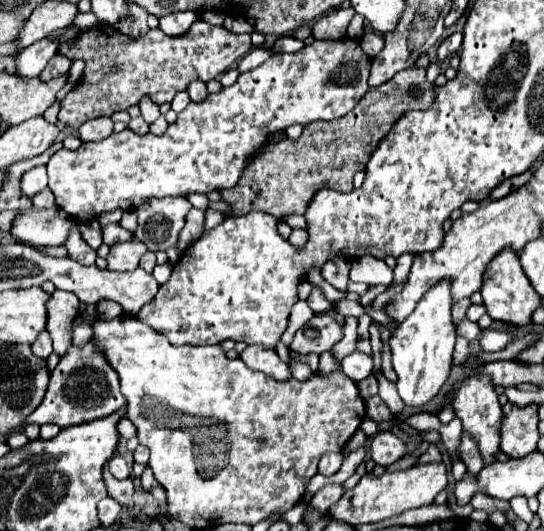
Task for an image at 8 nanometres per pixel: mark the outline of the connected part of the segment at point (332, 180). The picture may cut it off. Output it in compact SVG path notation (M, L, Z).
M406 69L386 81L382 87L368 89L366 97L338 121L318 121L306 125L298 141L282 141L264 145L252 163L246 167L238 185L222 191L222 199L232 205L232 215L248 215L250 211L264 211L278 221L286 215L304 215L312 195L322 189L352 191L352 177L366 167L370 153L378 141L392 129L394 121L410 109L428 109L434 101L434 85L426 81L426 69Z

